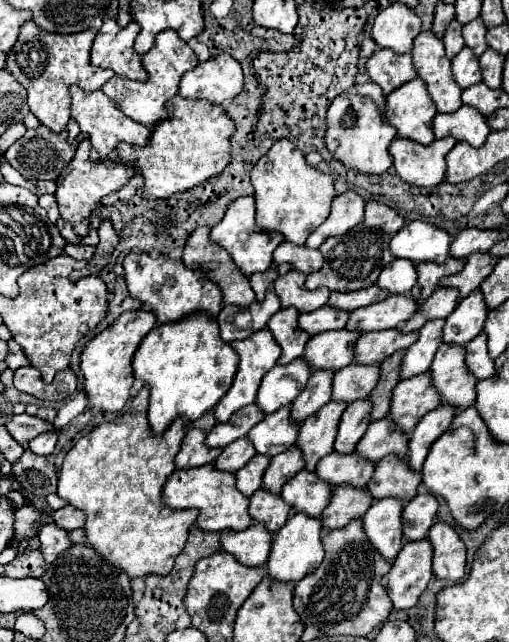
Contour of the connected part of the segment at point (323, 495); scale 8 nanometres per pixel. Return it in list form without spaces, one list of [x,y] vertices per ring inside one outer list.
[[[300,471],[296,477],[292,477],[284,489],[282,499],[290,503],[294,513],[306,513],[308,517],[320,517],[320,513],[326,509],[328,499],[332,495],[332,489],[324,485],[314,473]]]

